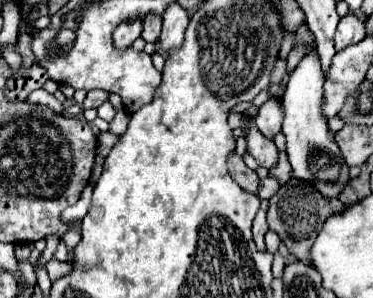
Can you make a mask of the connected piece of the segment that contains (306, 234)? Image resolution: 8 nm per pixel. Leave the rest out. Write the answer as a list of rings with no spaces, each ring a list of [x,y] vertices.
[[[291,179],[287,185],[283,185],[269,201],[269,213],[267,213],[267,221],[269,221],[269,229],[275,231],[281,241],[285,243],[285,247],[303,263],[311,263],[309,257],[309,249],[313,247],[323,223],[327,221],[327,217],[341,213],[345,209],[345,205],[335,199],[335,201],[327,201],[327,197],[323,197],[321,193],[315,193],[315,189],[311,189],[311,185],[307,185],[305,181],[299,179]]]

